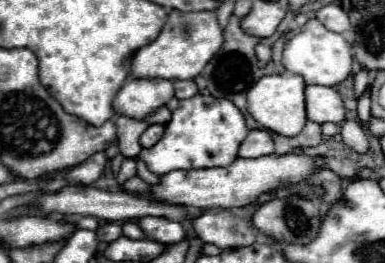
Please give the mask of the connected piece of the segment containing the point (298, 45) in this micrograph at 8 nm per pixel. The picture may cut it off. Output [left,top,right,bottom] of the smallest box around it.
[282,18,352,86]

